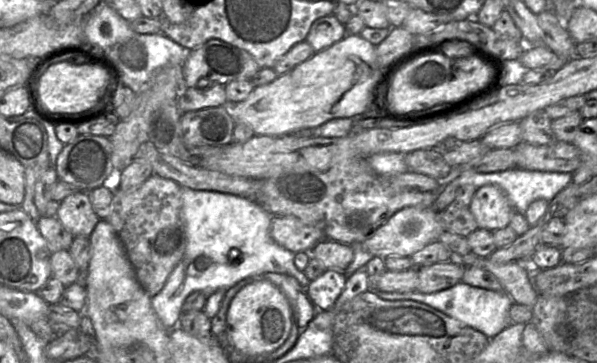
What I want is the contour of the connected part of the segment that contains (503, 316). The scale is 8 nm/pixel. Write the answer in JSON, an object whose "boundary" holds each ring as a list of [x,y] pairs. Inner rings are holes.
{"boundary":[[[460,282],[447,289],[428,294],[415,291],[405,293],[374,291],[374,293],[377,294],[379,298],[389,301],[411,300],[420,302],[480,331],[486,335],[487,338],[492,338],[509,325],[514,324],[511,323],[509,316],[510,308],[514,302],[505,291],[493,291]]]}

